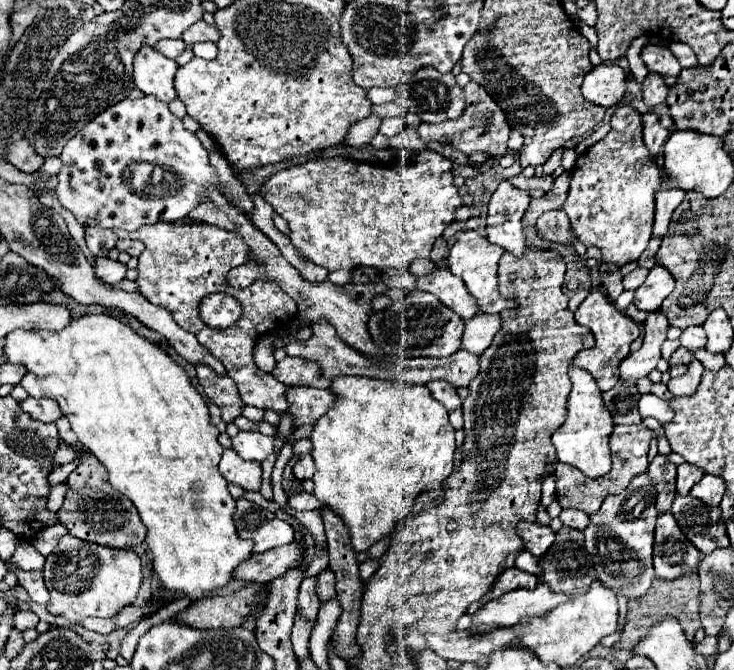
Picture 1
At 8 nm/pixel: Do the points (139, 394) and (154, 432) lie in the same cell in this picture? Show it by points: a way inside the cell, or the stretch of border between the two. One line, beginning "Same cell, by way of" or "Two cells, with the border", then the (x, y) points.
Same cell, by way of (155, 413)

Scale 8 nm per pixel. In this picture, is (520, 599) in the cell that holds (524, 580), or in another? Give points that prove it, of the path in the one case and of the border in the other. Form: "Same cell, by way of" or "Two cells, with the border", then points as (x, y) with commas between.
Two cells, with the border (472, 615), (481, 608), (484, 608), (485, 604), (488, 604), (491, 600), (501, 599), (507, 592), (521, 588), (534, 590), (540, 581)

